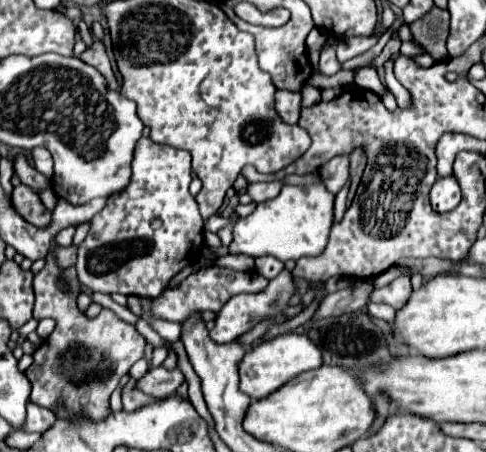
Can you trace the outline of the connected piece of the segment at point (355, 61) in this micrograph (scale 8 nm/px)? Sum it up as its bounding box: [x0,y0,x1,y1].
[342,28,395,70]

